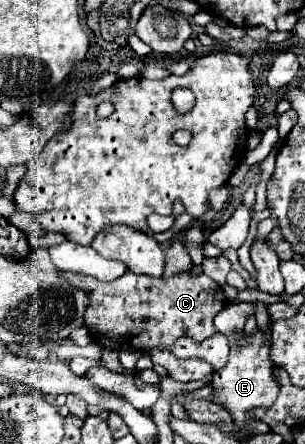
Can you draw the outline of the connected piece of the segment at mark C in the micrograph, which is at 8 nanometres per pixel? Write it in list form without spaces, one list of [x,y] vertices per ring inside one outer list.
[[[59,272],[65,280],[69,280],[75,288],[87,292],[87,308],[83,314],[83,326],[89,330],[91,338],[107,350],[137,350],[137,352],[149,352],[153,364],[161,364],[167,368],[169,376],[173,376],[173,380],[177,382],[191,382],[191,380],[201,380],[205,376],[209,376],[213,372],[213,366],[205,360],[181,360],[175,358],[169,352],[169,346],[185,336],[191,338],[195,342],[203,342],[209,336],[215,334],[215,326],[213,326],[213,318],[225,308],[227,298],[221,290],[219,284],[215,284],[209,276],[199,274],[193,276],[191,272],[181,272],[169,278],[151,278],[151,276],[135,276],[133,272],[125,272],[123,276],[119,276],[119,280],[111,280],[111,282],[101,282],[93,276],[79,276],[73,272]]]

